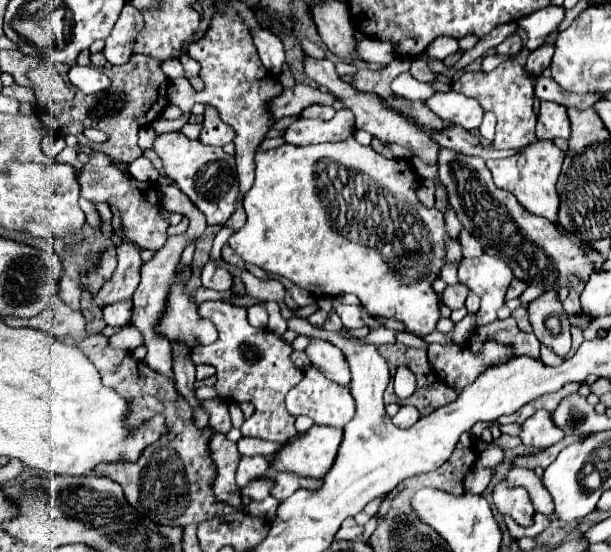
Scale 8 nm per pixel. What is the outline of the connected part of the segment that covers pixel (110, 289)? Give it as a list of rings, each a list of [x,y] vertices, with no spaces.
[[[113,206],[110,208],[113,214],[112,228],[123,242],[122,246],[118,248],[118,266],[116,266],[112,278],[92,296],[92,304],[98,308],[104,308],[114,302],[130,300],[140,282],[140,266],[142,266],[140,248],[136,244],[128,242],[128,239],[122,234],[120,212]]]

